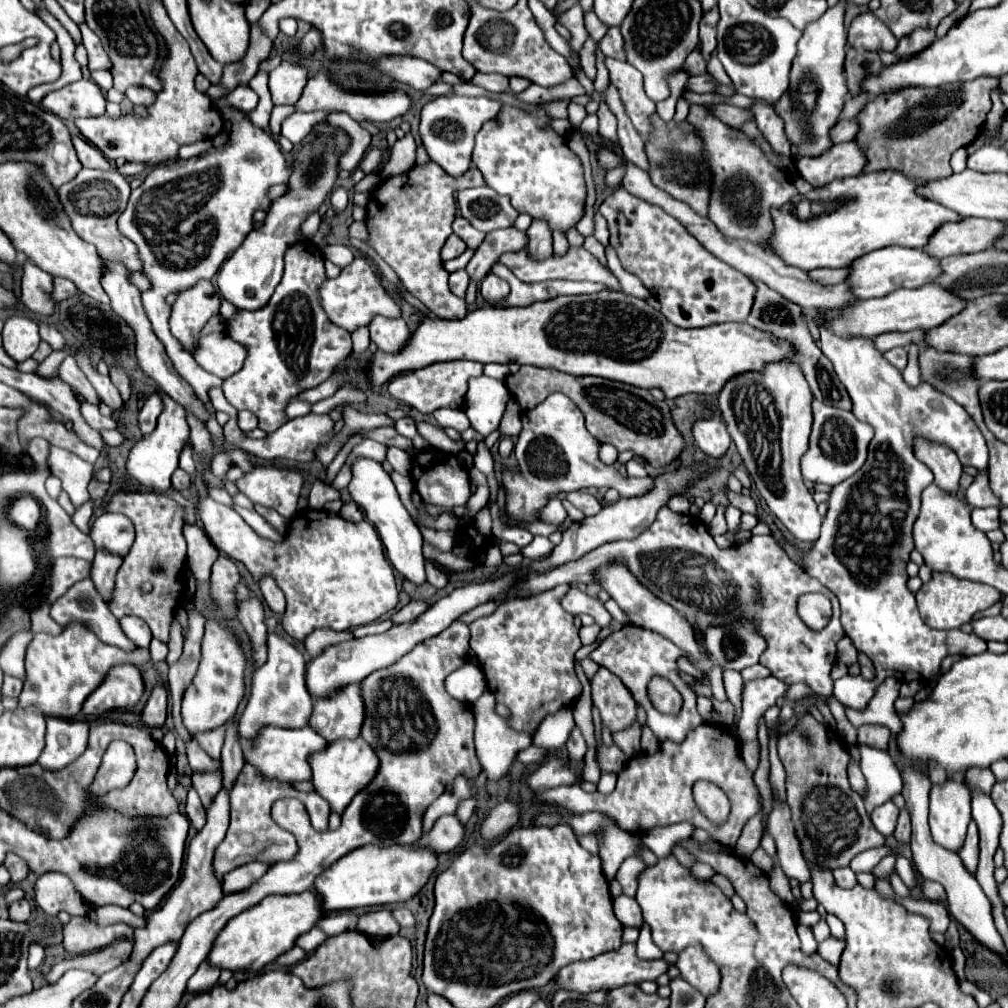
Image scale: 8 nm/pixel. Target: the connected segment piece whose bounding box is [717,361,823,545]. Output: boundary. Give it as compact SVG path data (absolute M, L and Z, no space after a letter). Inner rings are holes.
M793 361L767 365L765 373L733 377L719 393L719 409L743 463L769 509L799 539L813 545L819 539L823 517L801 477L801 457L809 449L813 395Z

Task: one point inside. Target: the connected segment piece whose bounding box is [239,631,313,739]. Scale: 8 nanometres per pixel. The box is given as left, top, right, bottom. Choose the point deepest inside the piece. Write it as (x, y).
(279, 697)

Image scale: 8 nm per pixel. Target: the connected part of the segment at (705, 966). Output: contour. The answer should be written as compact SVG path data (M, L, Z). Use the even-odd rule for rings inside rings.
M693 943L693 947L687 947L687 951L681 951L675 965L681 971L681 977L699 989L705 997L719 989L719 967L709 959L709 955L705 955L705 951L701 951L699 943Z

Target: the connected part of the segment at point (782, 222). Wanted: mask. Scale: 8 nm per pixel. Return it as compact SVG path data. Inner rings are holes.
M871 171L857 177L845 177L835 179L825 187L817 187L809 191L807 195L793 197L787 205L781 209L773 209L773 223L775 233L769 239L771 249L777 257L785 259L785 263L795 267L849 267L855 259L861 255L867 255L869 251L901 245L901 247L913 247L923 249L931 235L949 221L961 221L961 215L955 211L923 197L917 193L919 187L923 187L927 181L923 179L909 179L907 175L899 171Z

